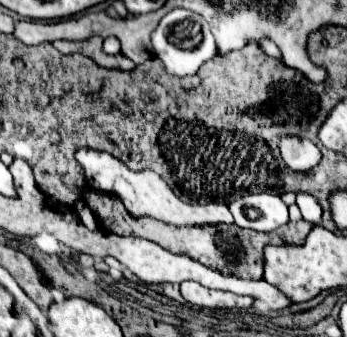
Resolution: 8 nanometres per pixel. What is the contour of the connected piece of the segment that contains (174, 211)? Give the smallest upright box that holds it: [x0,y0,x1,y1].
[75,149,234,226]

